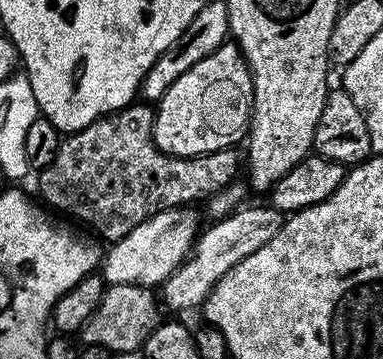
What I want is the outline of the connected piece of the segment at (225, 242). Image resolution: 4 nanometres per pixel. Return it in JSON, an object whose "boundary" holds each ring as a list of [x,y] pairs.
{"boundary":[[[273,206],[266,208],[239,207],[237,210],[213,221],[210,229],[203,231],[195,243],[191,253],[186,257],[185,264],[181,264],[164,283],[160,285],[160,300],[174,312],[186,312],[189,308],[201,309],[202,303],[208,298],[214,284],[232,270],[248,254],[256,254],[260,246],[272,242],[282,228],[283,213]]]}

